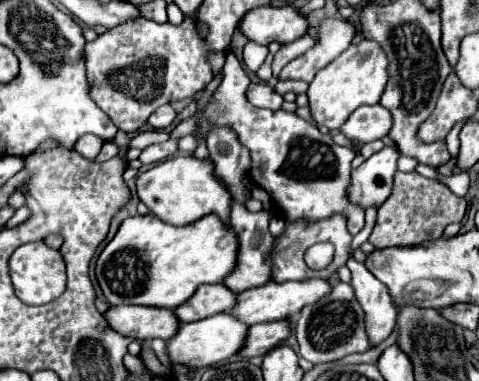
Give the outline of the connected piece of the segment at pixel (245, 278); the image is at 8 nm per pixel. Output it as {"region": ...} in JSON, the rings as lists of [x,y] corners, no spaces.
{"region":[[[231,200],[231,228],[235,230],[235,234],[239,236],[239,264],[235,266],[235,272],[231,272],[231,276],[227,276],[225,284],[233,290],[233,292],[243,292],[255,286],[263,286],[265,282],[271,280],[271,254],[275,248],[275,236],[269,232],[269,220],[271,220],[271,212],[261,210],[261,212],[249,212],[243,204],[239,204],[237,200]]]}

